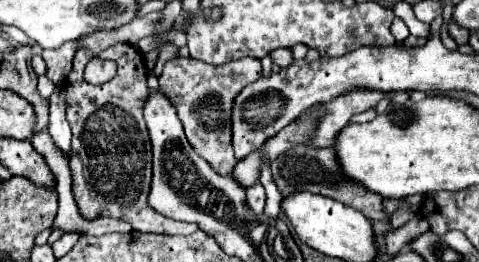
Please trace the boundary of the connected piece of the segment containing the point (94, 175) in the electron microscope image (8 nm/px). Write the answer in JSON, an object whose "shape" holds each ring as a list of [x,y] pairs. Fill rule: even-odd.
{"shape":[[[114,45],[100,53],[100,59],[112,59],[118,65],[116,77],[106,85],[90,85],[84,81],[84,67],[92,59],[88,49],[78,49],[74,65],[64,81],[66,89],[66,119],[72,127],[72,191],[80,215],[84,219],[114,217],[128,221],[140,233],[190,235],[198,231],[192,223],[180,223],[158,215],[146,203],[152,179],[150,137],[144,123],[144,99],[150,91],[146,85],[146,65],[140,51],[132,45]]]}

